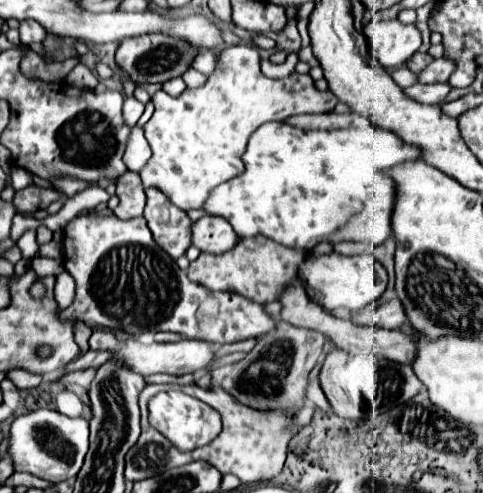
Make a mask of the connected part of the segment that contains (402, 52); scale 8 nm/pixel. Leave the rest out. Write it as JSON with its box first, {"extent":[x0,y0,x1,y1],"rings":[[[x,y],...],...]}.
{"extent":[365,19,421,69],"rings":[[[373,19],[365,27],[371,57],[385,69],[405,65],[405,61],[421,47],[421,33],[415,25],[403,25],[397,19]]]}

